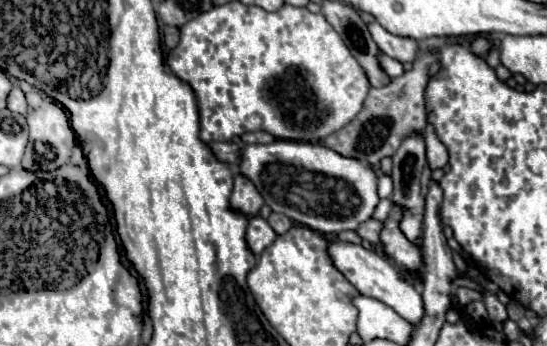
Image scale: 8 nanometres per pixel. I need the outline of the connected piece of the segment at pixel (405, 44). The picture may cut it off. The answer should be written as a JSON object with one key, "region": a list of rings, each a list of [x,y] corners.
{"region":[[[369,23],[369,33],[385,55],[389,55],[401,63],[415,61],[415,53],[417,53],[417,41],[415,39],[393,35],[387,29],[383,29],[379,23]]]}

